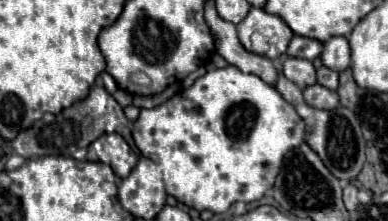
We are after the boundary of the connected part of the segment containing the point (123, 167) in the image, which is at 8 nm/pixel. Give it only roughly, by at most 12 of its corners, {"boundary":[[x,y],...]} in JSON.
{"boundary":[[103,134],[87,160],[105,162],[127,178],[137,154],[119,134]]}

